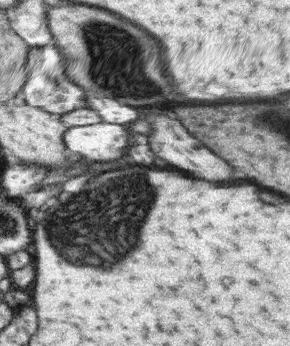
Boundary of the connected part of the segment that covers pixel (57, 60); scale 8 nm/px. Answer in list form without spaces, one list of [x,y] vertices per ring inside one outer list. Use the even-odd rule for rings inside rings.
[[[54,41],[32,48],[30,62],[26,64],[26,67],[30,68],[30,80],[26,80],[26,88],[22,88],[25,104],[39,107],[58,118],[75,109],[89,106],[85,99],[86,92],[67,77],[66,68],[70,60],[62,54],[61,50],[62,48]]]

